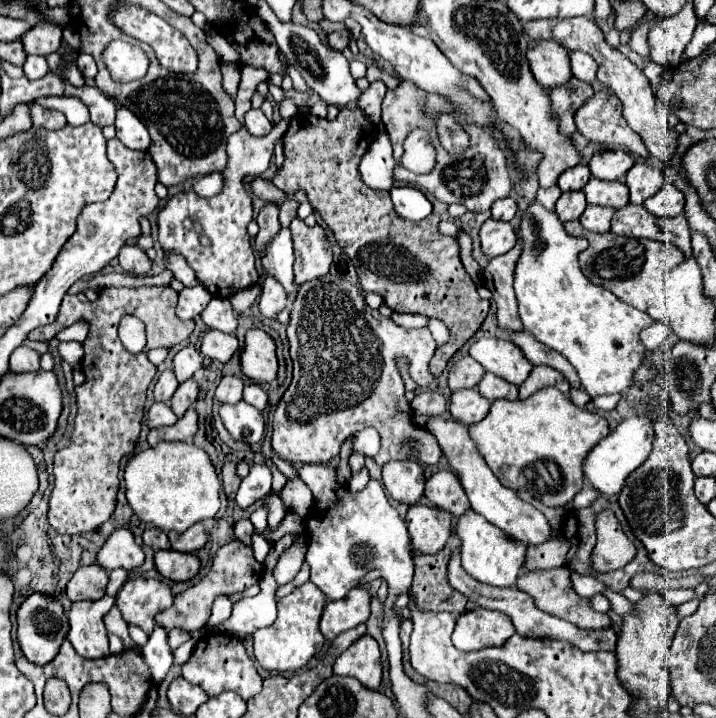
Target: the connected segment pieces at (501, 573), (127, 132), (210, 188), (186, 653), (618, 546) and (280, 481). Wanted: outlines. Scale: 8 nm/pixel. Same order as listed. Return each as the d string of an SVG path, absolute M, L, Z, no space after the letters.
M468 508L458 520L456 520L456 536L460 540L460 558L462 568L476 578L478 582L490 584L490 586L514 586L516 578L520 574L520 566L524 564L526 546L514 544L512 538L508 538L500 528L494 524L488 524L484 516L476 514L472 508Z
M128 108L116 110L116 138L132 150L146 150L150 146L148 130Z
M214 172L203 176L199 181L197 181L193 190L202 197L213 197L220 193L224 185L224 180L221 172Z
M188 640L188 642L184 642L182 646L178 646L178 648L174 650L174 664L184 664L184 662L190 658L194 646L196 646L196 640Z
M610 510L600 512L596 520L596 534L598 534L598 544L592 552L592 562L598 572L622 568L634 558L636 548L624 536L618 520Z
M267 459L265 463L269 467L273 476L272 491L274 493L278 493L286 485L288 479L277 469L277 467L272 463L271 459Z

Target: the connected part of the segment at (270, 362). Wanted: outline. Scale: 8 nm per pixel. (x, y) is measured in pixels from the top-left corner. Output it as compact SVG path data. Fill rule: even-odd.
M248 330L244 350L240 354L240 366L246 378L254 384L268 384L276 378L278 360L276 344L264 330Z

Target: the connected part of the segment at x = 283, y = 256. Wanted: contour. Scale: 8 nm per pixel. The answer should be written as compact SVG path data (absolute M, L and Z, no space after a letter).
M282 228L266 246L262 266L268 274L276 276L276 280L284 286L286 294L290 300L296 298L298 286L294 284L294 274L292 274L292 264L294 264L294 252L292 252L292 236L288 228Z

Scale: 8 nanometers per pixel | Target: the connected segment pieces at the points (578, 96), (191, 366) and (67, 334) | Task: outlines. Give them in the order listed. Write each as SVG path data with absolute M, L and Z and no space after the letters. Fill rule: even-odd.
M572 76L572 80L568 80L568 84L560 84L560 88L552 88L550 90L550 100L552 100L552 112L556 112L556 120L560 120L560 130L564 134L574 134L576 126L574 126L574 112L576 108L580 108L580 104L592 96L592 86L584 84L582 80L576 80L576 76Z
M192 346L182 348L174 356L174 374L176 374L178 382L184 382L184 380L192 378L200 368L202 368L202 354Z
M80 320L80 322L76 322L76 324L72 324L72 326L61 330L56 335L56 338L62 340L62 342L64 342L64 340L78 340L78 342L84 342L86 336L88 336L88 322Z

